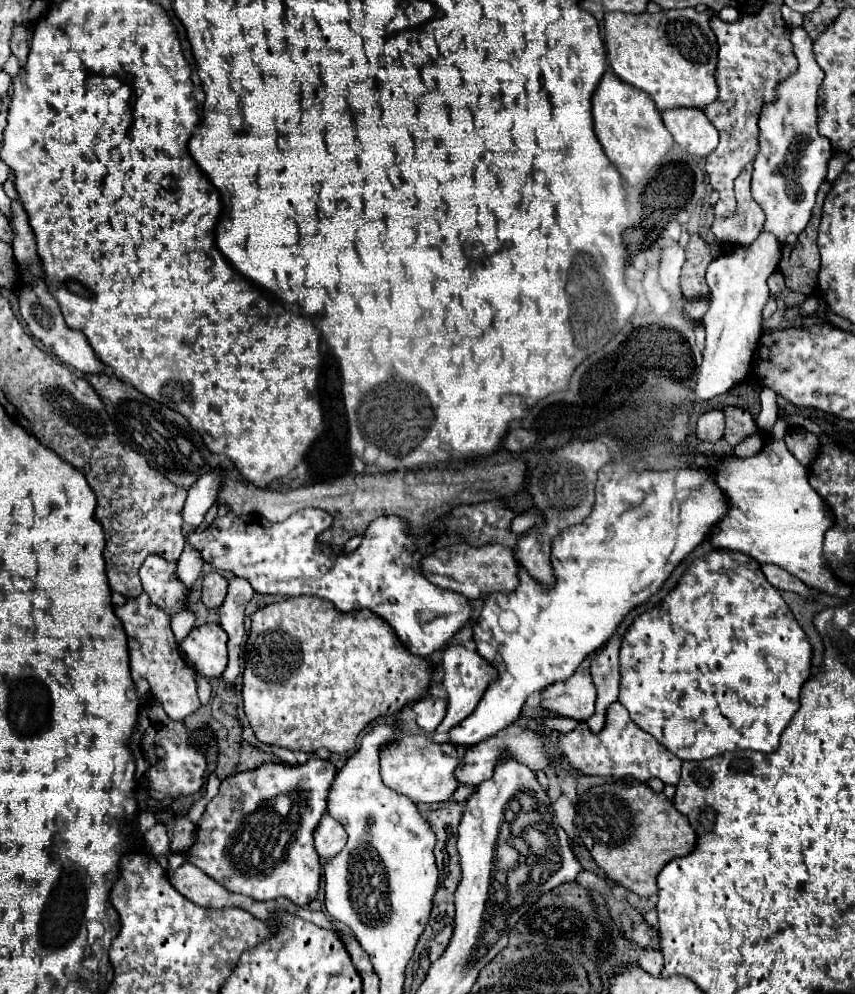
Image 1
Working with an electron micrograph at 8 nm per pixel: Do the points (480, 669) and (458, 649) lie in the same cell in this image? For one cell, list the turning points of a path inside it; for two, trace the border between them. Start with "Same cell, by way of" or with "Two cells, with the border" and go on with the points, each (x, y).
Same cell, by way of (479, 673), (464, 655)

